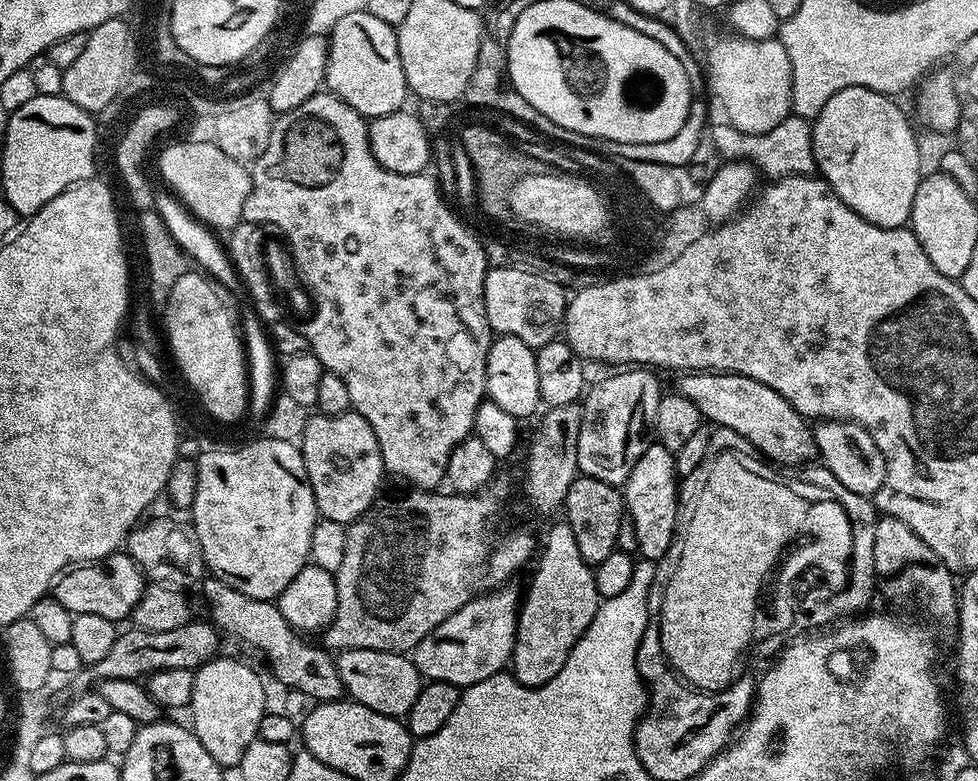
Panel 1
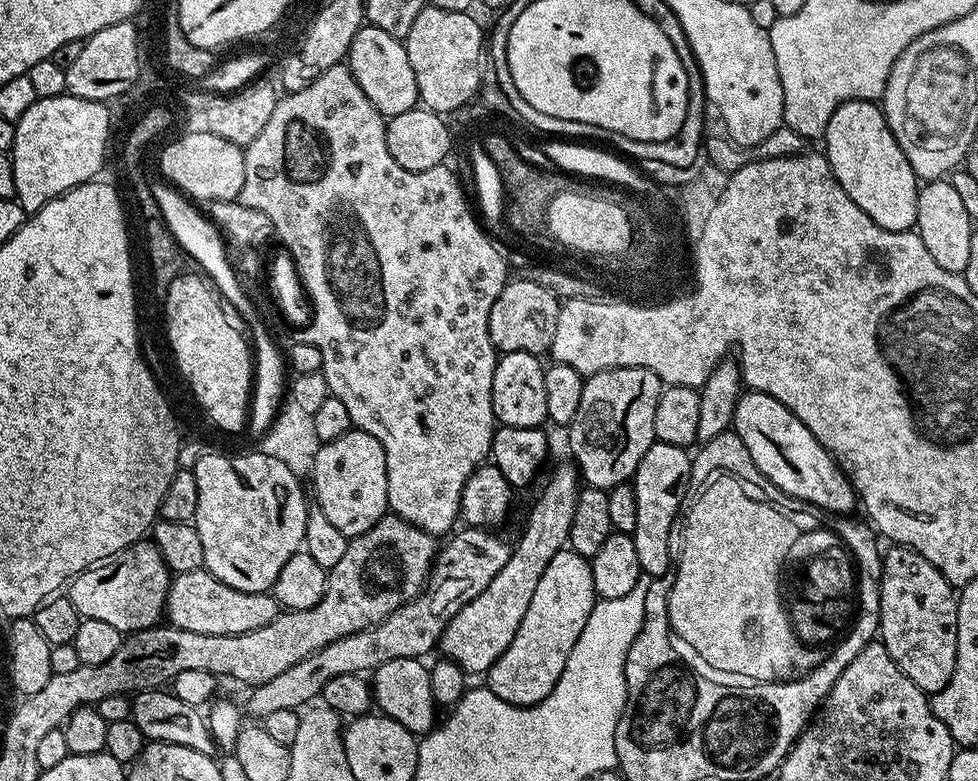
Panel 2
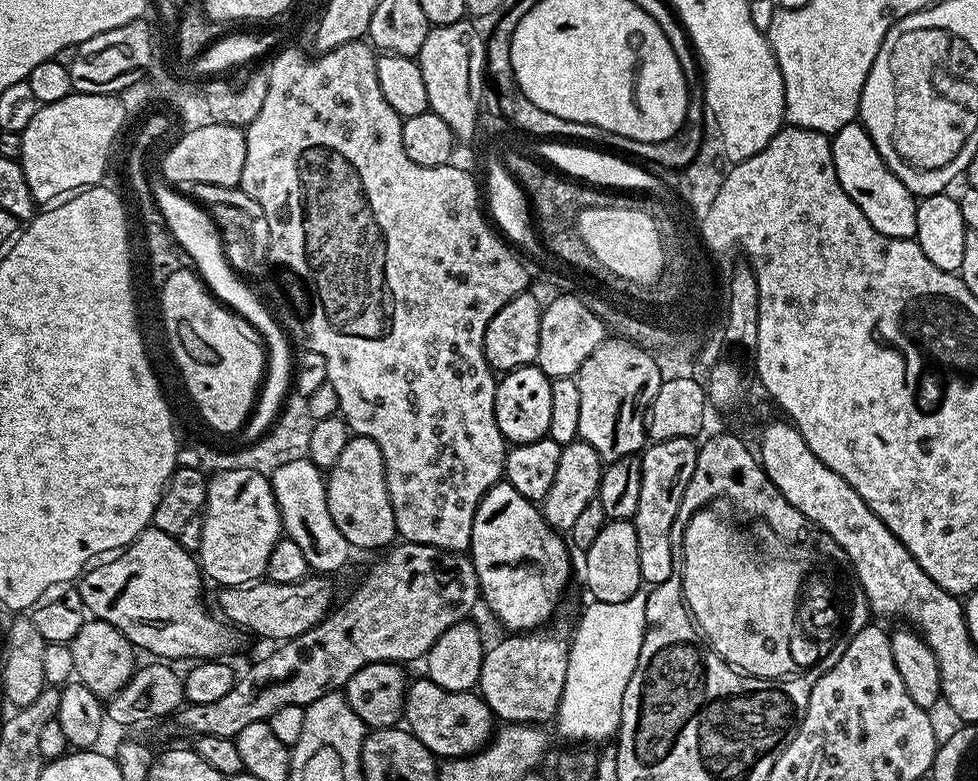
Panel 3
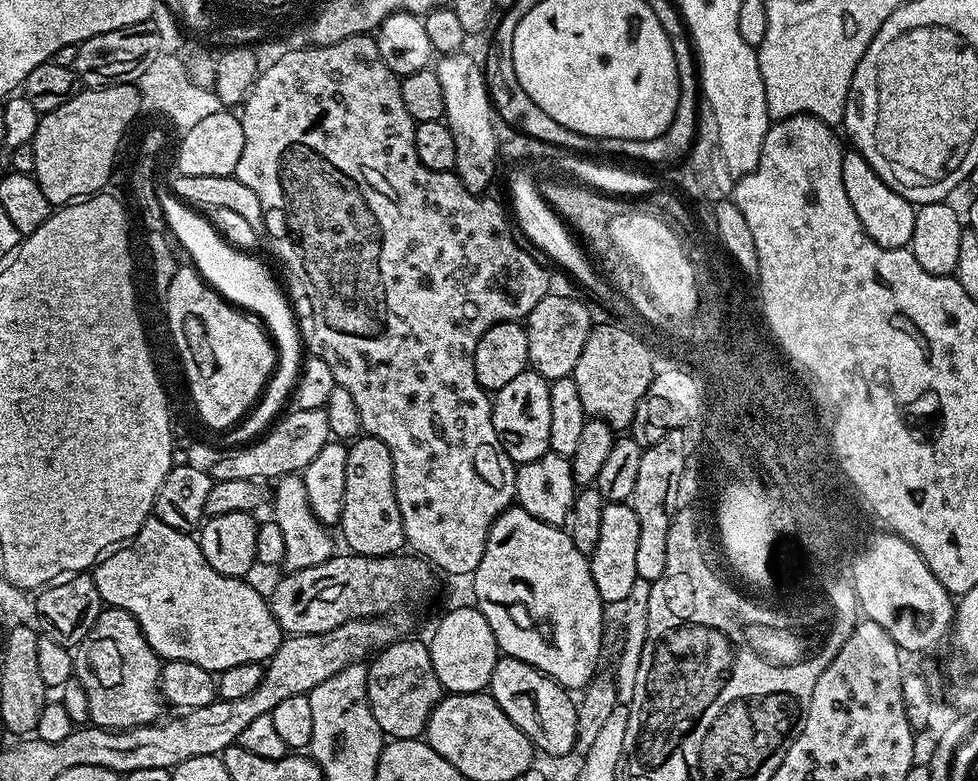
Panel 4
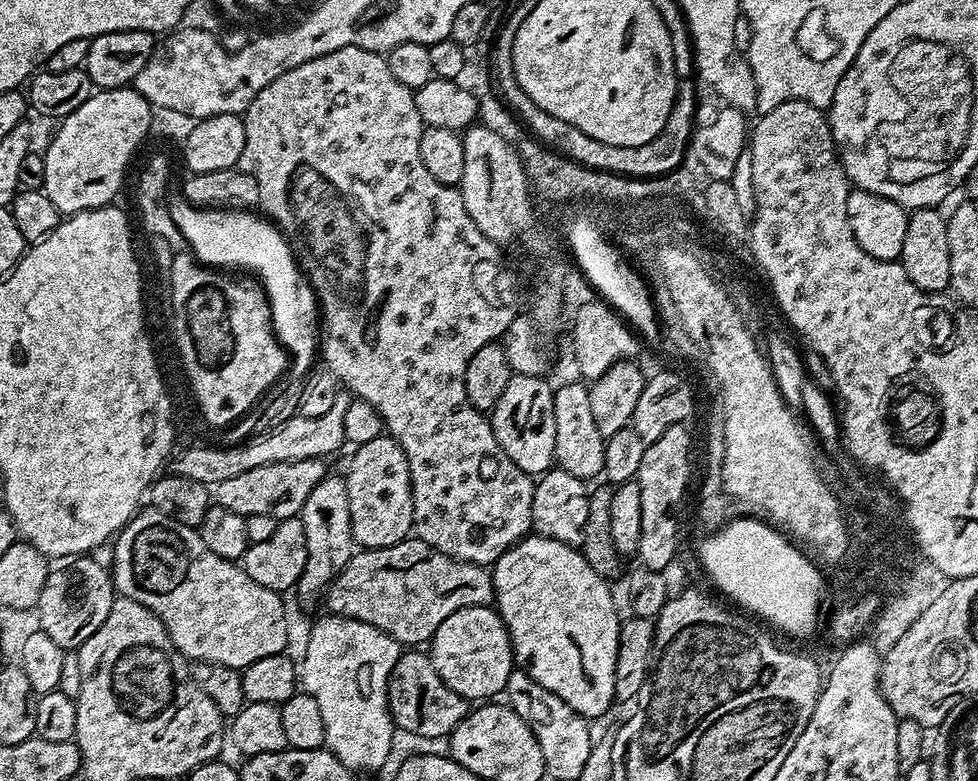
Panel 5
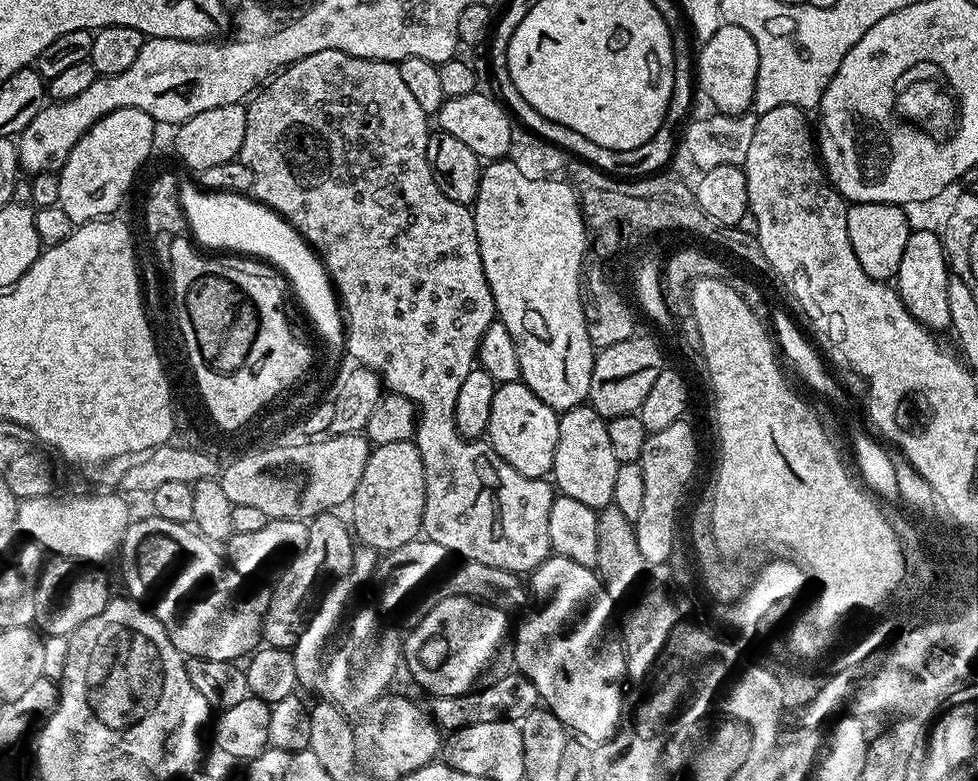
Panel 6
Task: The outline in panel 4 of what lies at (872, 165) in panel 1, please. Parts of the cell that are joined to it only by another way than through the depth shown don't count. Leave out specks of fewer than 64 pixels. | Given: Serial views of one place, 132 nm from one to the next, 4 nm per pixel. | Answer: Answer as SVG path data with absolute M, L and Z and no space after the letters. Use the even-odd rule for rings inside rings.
M855 150L845 151L842 158L842 186L846 186L846 194L850 198L850 206L854 206L854 214L858 214L858 222L883 248L908 248L914 234L914 218L916 208L902 194L890 190L878 174L862 158L862 154Z

